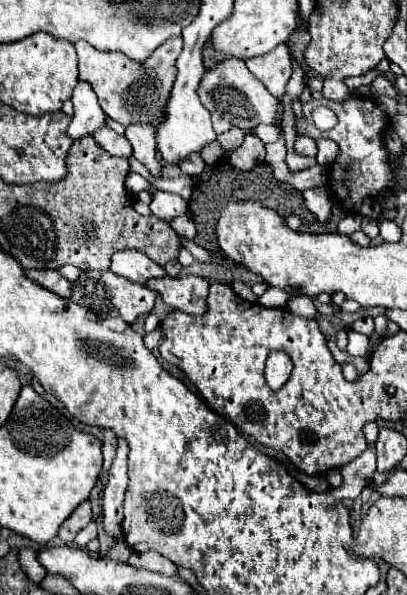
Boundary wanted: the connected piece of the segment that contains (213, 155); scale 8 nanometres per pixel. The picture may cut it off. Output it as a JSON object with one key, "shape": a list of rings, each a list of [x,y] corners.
{"shape":[[[210,142],[210,144],[206,144],[206,148],[202,148],[202,160],[208,164],[208,166],[214,166],[220,158],[222,158],[222,154],[224,154],[224,150],[222,150],[222,146],[218,144],[218,142]]]}

